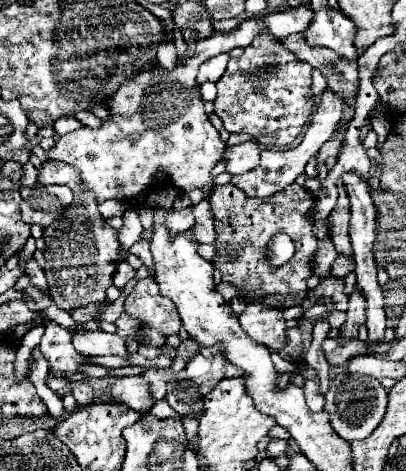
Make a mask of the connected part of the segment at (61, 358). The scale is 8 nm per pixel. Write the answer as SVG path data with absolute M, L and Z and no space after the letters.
M47 322L45 324L45 334L43 334L41 344L39 344L41 352L49 360L49 368L67 372L67 378L77 372L77 368L81 366L79 360L83 358L83 356L75 354L69 338L71 338L69 330L61 328L57 322Z

